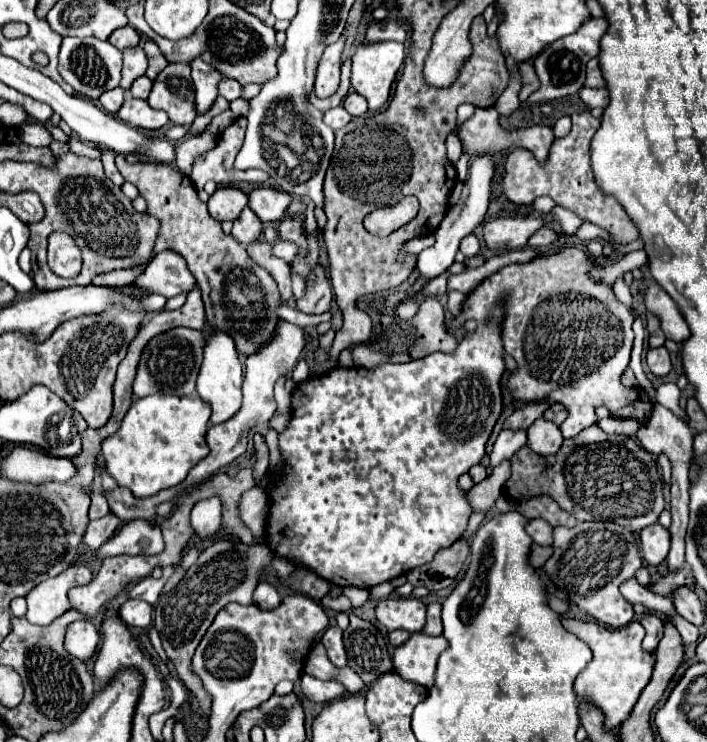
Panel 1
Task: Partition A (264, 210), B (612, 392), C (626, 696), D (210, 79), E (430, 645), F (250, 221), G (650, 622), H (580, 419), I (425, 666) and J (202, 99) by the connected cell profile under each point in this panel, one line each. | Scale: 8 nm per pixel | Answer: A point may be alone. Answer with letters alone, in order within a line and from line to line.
A
B H
C
D J
E I
F
G

